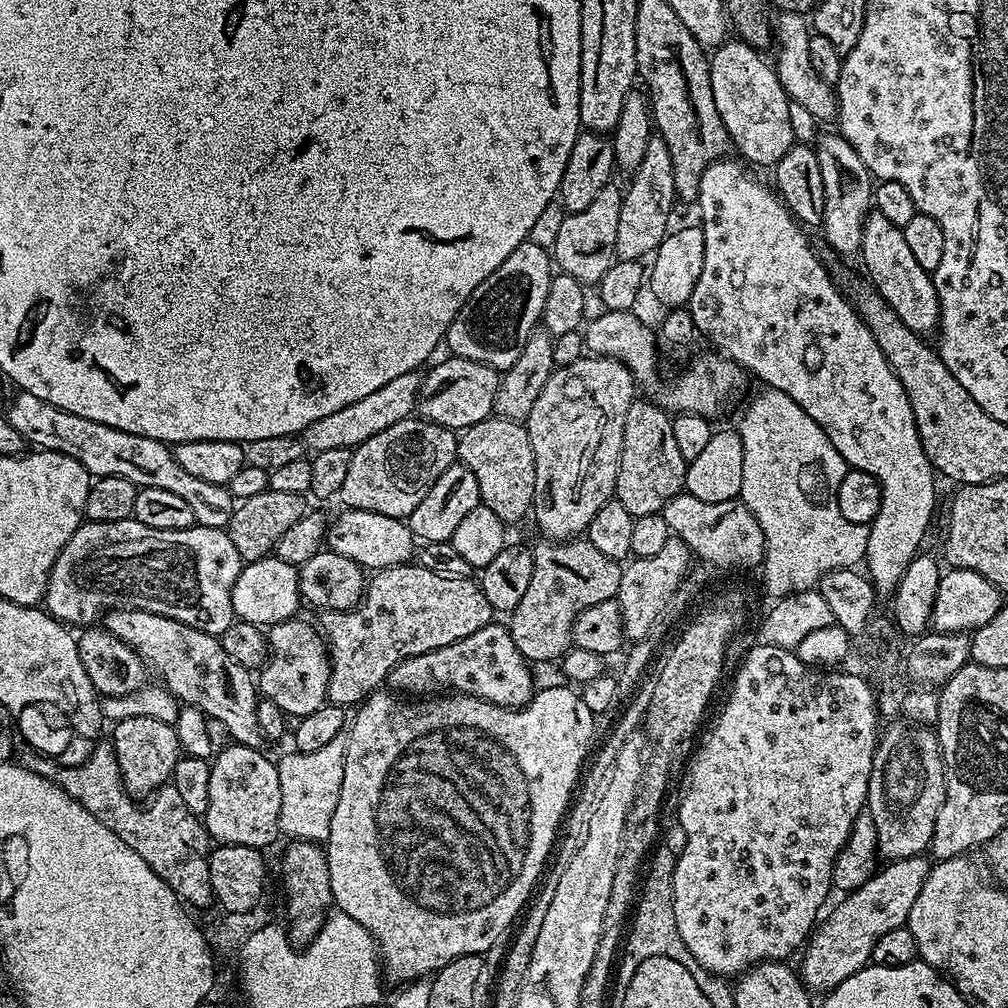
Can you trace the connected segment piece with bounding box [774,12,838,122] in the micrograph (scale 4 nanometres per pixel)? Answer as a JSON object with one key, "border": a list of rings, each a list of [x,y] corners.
{"border":[[[780,12],[774,20],[774,49],[776,60],[774,67],[776,76],[782,82],[784,92],[789,100],[798,102],[798,106],[810,110],[817,122],[835,121],[838,116],[836,89],[822,78],[818,78],[818,70],[810,62],[810,24],[799,12]]]}

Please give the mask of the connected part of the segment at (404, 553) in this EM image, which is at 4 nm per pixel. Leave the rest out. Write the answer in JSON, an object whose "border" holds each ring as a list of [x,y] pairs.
{"border":[[[357,508],[341,513],[341,516],[333,524],[331,521],[326,528],[326,544],[334,554],[352,559],[365,570],[379,570],[407,564],[417,555],[418,541],[404,520]]]}

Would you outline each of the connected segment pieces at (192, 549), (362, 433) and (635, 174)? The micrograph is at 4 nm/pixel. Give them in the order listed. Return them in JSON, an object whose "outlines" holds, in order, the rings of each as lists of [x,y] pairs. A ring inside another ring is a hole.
{"outlines":[[[[134,518],[119,520],[118,522],[98,522],[97,520],[93,520],[81,524],[79,530],[70,538],[70,542],[66,542],[64,549],[58,554],[58,558],[50,570],[48,589],[44,595],[42,604],[55,620],[59,620],[60,623],[69,626],[77,626],[76,624],[80,623],[84,623],[84,626],[95,625],[103,617],[106,610],[113,608],[137,608],[138,610],[150,610],[154,614],[162,614],[166,618],[174,618],[186,626],[197,628],[206,634],[219,638],[232,625],[234,619],[232,591],[234,590],[234,582],[238,578],[241,567],[242,561],[238,550],[234,550],[234,542],[230,542],[227,531],[222,528],[193,526],[183,528],[182,530],[154,530]]],[[[419,371],[401,374],[394,382],[386,382],[386,386],[374,390],[374,394],[366,394],[366,398],[358,398],[350,406],[342,406],[342,410],[334,410],[334,414],[326,414],[326,418],[318,418],[302,433],[303,447],[315,454],[322,450],[335,448],[356,448],[366,438],[374,438],[382,430],[394,426],[394,422],[409,419],[417,411],[418,397],[422,376]]],[[[659,134],[653,135],[648,144],[646,158],[638,162],[631,173],[632,181],[628,189],[623,189],[622,214],[618,218],[618,238],[616,239],[616,255],[622,260],[644,260],[655,253],[656,247],[670,231],[668,211],[678,197],[674,190],[674,166],[670,162],[670,150]]]]}

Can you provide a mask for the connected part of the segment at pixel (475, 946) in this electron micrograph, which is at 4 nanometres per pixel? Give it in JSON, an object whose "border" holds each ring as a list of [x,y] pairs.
{"border":[[[572,686],[539,690],[529,704],[517,709],[503,708],[477,696],[463,694],[401,698],[391,691],[377,690],[355,712],[356,717],[353,720],[351,717],[346,732],[348,745],[342,790],[338,794],[338,806],[334,806],[334,818],[330,818],[330,834],[326,841],[333,905],[366,928],[375,940],[383,967],[388,967],[389,974],[397,976],[401,982],[431,977],[454,958],[488,954],[492,943],[517,923],[549,863],[550,853],[558,840],[558,829],[570,807],[582,769],[593,751],[597,717],[590,706],[586,706],[583,695]]]}

